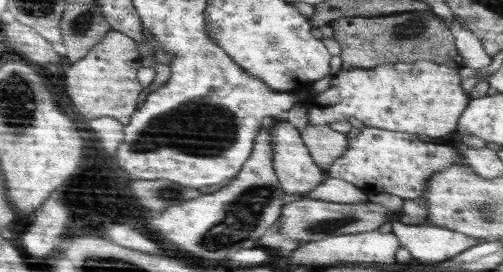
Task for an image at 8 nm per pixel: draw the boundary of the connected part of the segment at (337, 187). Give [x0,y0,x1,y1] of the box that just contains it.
[308,177,368,203]

